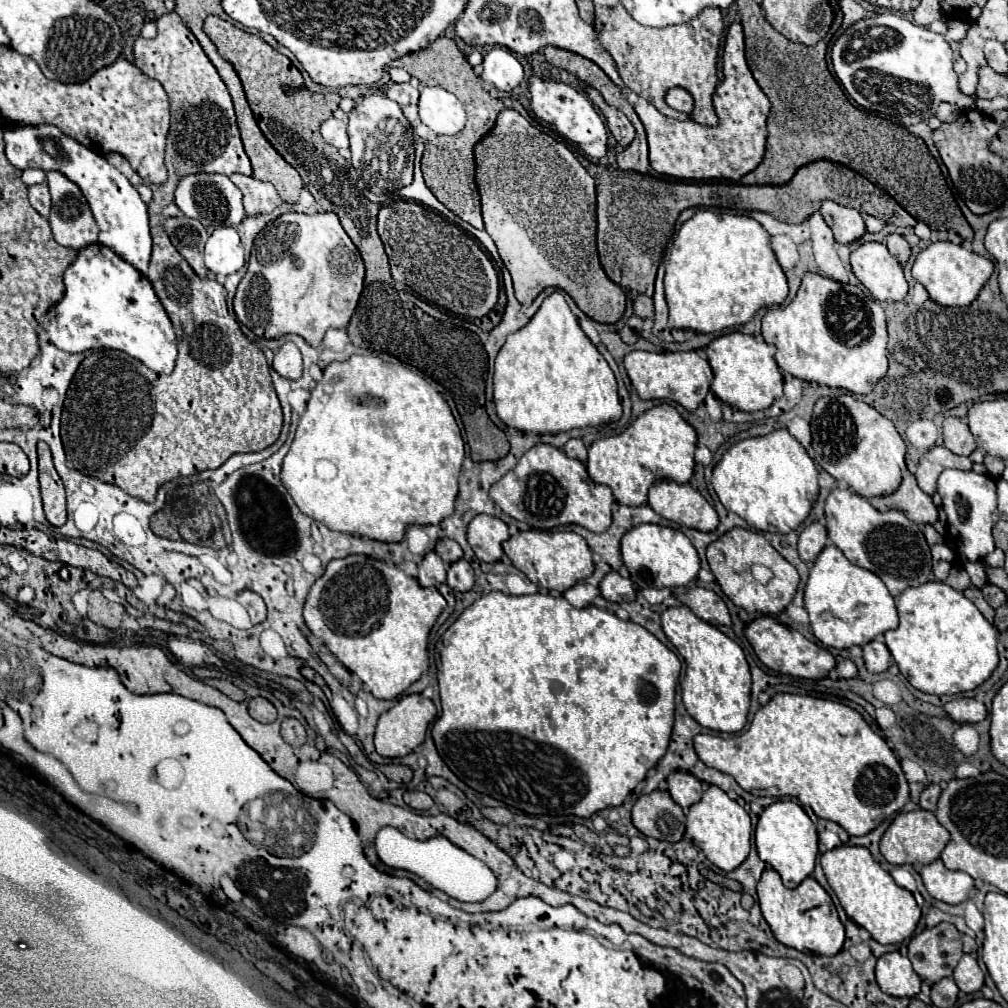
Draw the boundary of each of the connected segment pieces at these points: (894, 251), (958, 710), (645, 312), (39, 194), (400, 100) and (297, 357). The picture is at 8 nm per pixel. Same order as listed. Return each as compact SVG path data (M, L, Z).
M889 234L889 236L885 238L885 246L889 248L891 256L897 258L899 264L905 264L905 262L909 260L909 256L911 256L911 246L909 246L909 242L907 242L903 236L899 236L899 234Z
M959 698L951 700L943 706L943 710L959 724L975 724L988 717L988 711L983 702L975 698Z
M639 294L633 302L633 310L639 318L653 318L653 298L647 294Z
M35 184L29 186L29 202L31 206L41 214L41 216L49 216L51 210L51 194L49 194L49 186L47 184Z
M389 82L385 94L387 94L391 100L395 100L399 106L417 104L420 96L419 90L413 88L411 84L395 84L395 82Z
M285 342L273 358L273 368L289 380L299 380L303 374L303 358L293 342Z

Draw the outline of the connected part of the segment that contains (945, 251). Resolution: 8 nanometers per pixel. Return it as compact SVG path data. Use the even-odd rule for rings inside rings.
M933 242L921 250L913 264L913 278L925 286L931 300L941 306L969 306L985 286L995 266L989 258L965 250L953 242Z

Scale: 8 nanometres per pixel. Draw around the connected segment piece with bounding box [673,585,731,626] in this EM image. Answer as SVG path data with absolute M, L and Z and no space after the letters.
M691 585L687 592L673 594L673 596L679 598L681 604L691 608L693 614L699 616L705 622L719 622L719 624L725 624L725 626L731 624L731 618L729 618L729 612L727 612L723 598L717 596L713 590Z

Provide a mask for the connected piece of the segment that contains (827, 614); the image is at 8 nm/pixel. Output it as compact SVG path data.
M827 546L815 558L803 598L815 638L831 648L849 648L853 644L865 646L879 634L899 626L895 600L887 586L873 572L851 564L837 546Z

